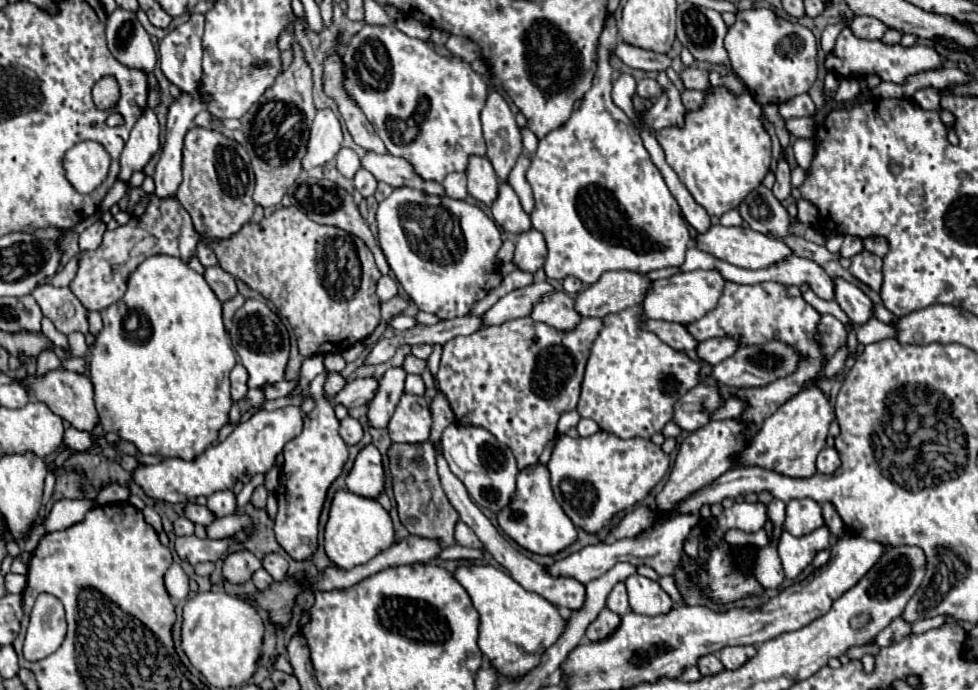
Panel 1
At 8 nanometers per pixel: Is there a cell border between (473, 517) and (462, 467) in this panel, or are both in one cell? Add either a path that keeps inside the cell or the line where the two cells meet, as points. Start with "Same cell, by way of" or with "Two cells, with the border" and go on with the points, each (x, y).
Two cells, with the border (442, 454), (448, 461), (450, 470), (466, 487), (472, 500), (484, 511)

